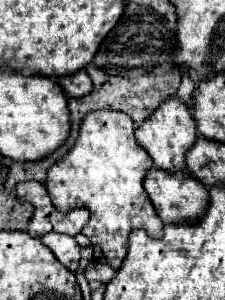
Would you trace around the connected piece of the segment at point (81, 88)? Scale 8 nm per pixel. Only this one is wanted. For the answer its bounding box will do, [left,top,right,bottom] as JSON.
[58,70,94,98]

